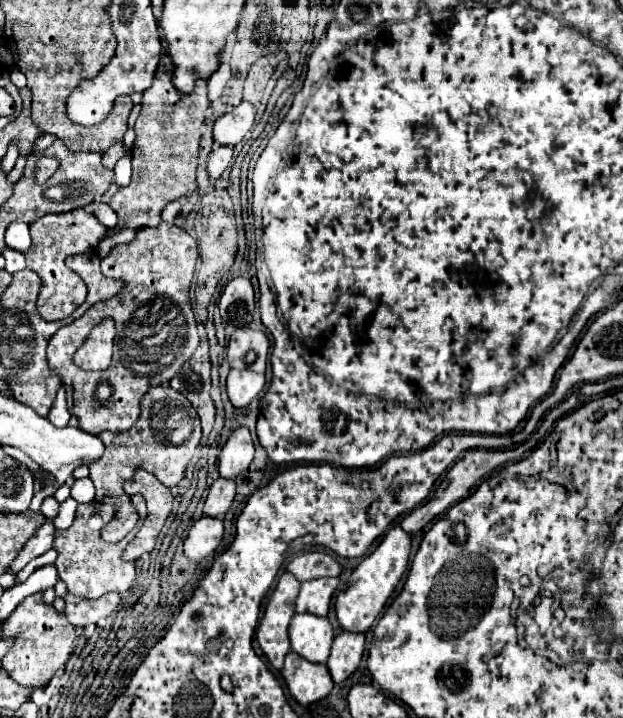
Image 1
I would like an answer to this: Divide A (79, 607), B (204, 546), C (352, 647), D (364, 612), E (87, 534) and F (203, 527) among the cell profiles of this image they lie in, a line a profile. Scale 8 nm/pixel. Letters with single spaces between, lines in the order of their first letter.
A
B F
C
D
E

